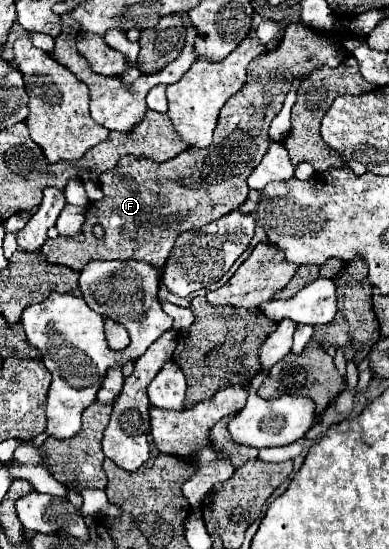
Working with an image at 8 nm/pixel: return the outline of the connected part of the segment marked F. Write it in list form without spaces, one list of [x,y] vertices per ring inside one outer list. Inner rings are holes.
[[[290,23],[276,51],[270,55],[258,55],[250,61],[242,91],[234,93],[220,109],[210,147],[190,147],[164,163],[136,159],[132,155],[122,157],[114,169],[98,177],[104,197],[102,201],[88,205],[82,231],[76,237],[56,237],[42,245],[46,261],[82,271],[90,261],[138,259],[162,269],[178,233],[204,227],[206,223],[238,209],[246,201],[246,179],[270,145],[270,121],[280,113],[292,83],[296,79],[302,81],[310,71],[322,65],[338,67],[342,59],[350,57],[342,45],[350,35],[350,31],[322,33],[304,23]],[[96,223],[104,227],[102,239],[96,239],[92,233],[92,225]]]

